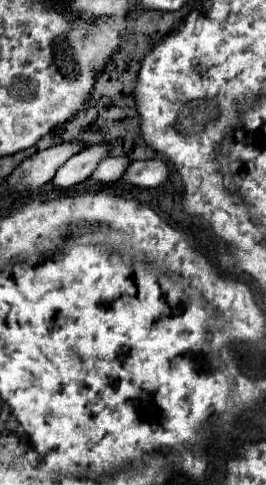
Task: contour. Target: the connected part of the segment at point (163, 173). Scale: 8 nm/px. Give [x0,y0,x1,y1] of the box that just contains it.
[122,159,168,187]

